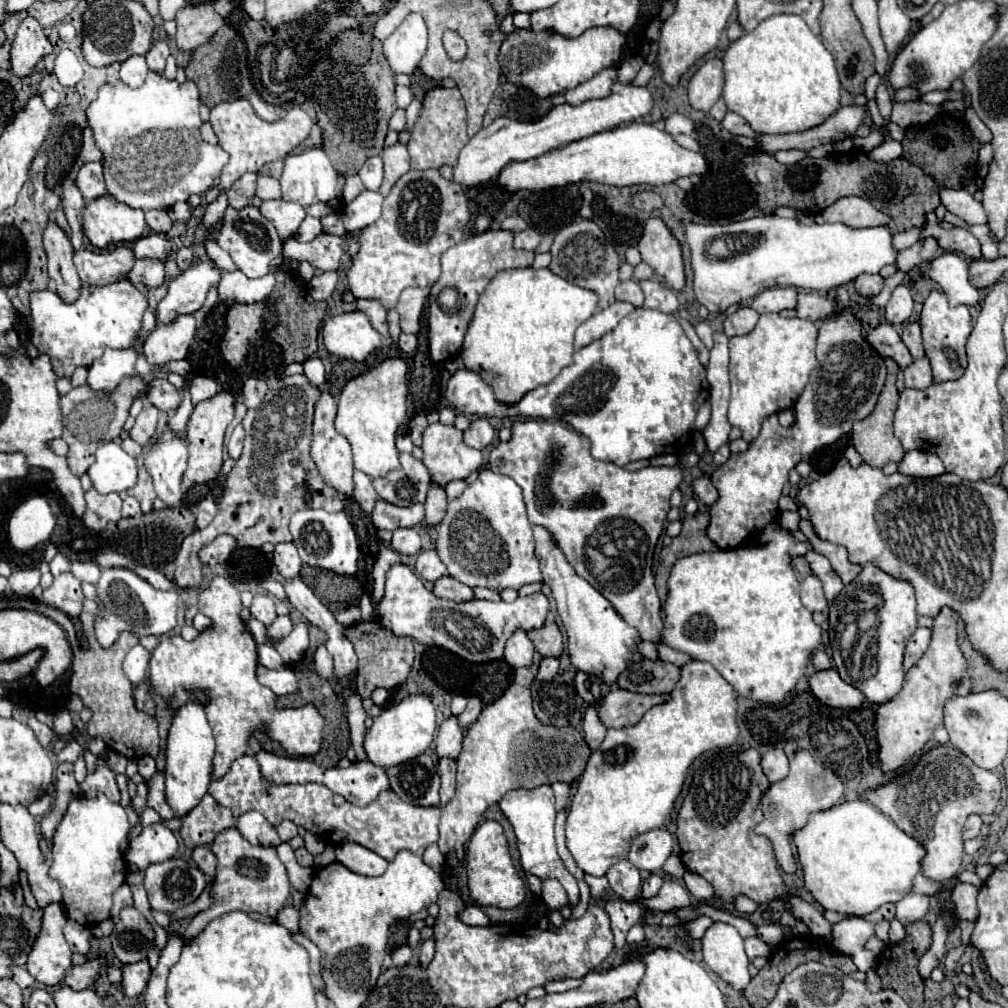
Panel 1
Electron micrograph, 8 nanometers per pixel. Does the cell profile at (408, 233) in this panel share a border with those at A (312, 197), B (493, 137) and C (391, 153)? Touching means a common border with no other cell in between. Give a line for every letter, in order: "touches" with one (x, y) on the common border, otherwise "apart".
A: apart
B: touches (459, 183)
C: touches (396, 181)

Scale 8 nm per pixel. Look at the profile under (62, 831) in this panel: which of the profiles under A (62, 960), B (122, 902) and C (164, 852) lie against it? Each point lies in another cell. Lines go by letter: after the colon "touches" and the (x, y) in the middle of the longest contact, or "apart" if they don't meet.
A: touches (64, 911)
B: touches (111, 898)
C: touches (125, 863)

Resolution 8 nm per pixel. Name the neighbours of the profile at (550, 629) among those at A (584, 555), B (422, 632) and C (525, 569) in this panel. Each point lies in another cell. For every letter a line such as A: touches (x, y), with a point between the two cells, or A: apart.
A: apart
B: touches (542, 624)
C: apart

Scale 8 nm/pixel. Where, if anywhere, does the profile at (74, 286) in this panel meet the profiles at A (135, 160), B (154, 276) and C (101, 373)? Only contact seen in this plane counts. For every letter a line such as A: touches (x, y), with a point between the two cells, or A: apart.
A: apart
B: apart
C: apart

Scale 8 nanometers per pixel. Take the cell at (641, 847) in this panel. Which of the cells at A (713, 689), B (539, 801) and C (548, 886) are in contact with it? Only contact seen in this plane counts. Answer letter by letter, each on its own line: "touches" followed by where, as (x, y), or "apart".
A: touches (642, 833)
B: apart
C: apart

